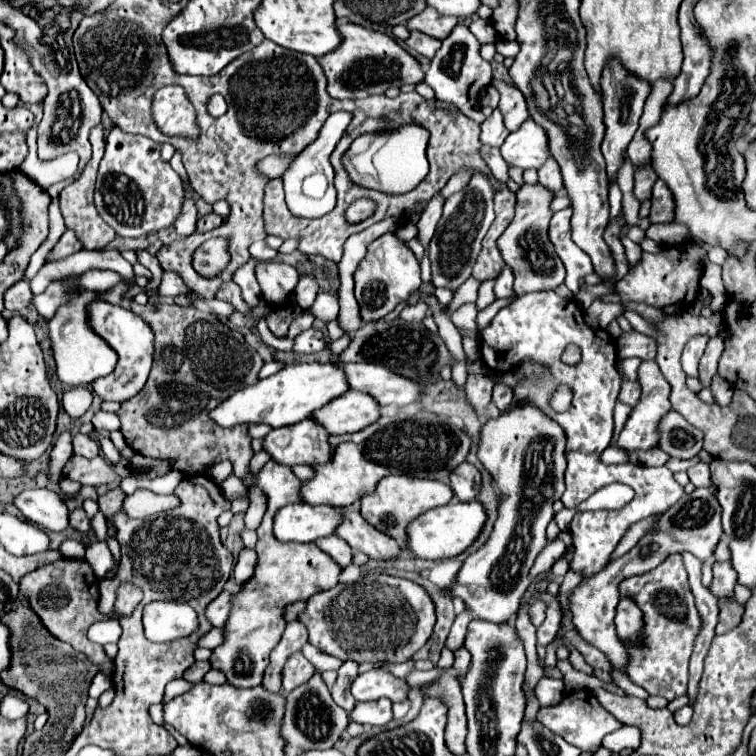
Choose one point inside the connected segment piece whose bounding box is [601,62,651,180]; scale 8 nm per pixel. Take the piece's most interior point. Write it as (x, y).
(624, 95)

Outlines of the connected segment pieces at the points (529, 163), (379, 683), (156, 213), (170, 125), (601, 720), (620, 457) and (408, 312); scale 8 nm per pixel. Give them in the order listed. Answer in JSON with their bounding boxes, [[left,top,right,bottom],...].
[[501,118,549,170],[351,668,411,702],[95,128,185,238],[151,84,199,140],[537,690,623,752],[601,446,629,464],[401,302,427,322]]

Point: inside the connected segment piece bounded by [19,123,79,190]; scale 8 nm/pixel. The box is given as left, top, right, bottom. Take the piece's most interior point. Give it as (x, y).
(45, 173)

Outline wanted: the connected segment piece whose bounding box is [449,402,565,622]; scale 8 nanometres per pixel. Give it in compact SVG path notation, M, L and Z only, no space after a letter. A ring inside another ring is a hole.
M515 402L507 412L501 412L497 418L489 420L483 426L477 456L483 462L483 466L491 472L495 484L499 486L499 492L507 498L499 504L499 518L487 544L463 560L455 584L449 588L449 594L453 598L461 598L473 612L473 616L491 622L503 622L519 610L521 598L531 584L531 578L527 576L529 568L533 566L535 556L545 546L545 528L553 518L551 506L555 500L561 498L565 490L565 432L535 404Z

